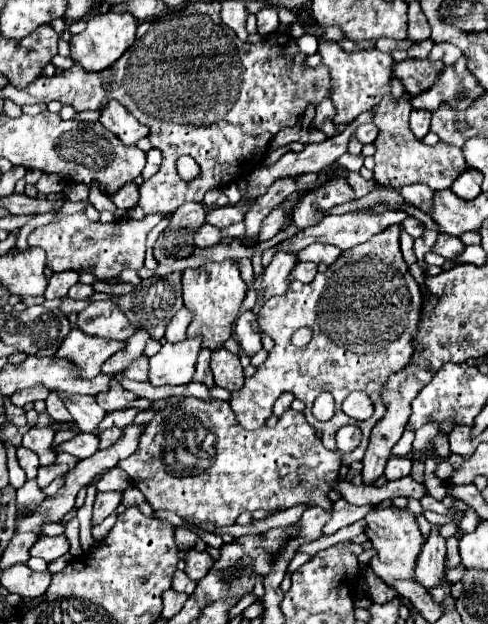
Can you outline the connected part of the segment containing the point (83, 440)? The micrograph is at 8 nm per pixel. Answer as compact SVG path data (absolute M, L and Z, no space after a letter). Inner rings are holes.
M80 433L70 441L58 446L57 453L67 452L80 460L92 456L99 449L99 437L94 434Z

